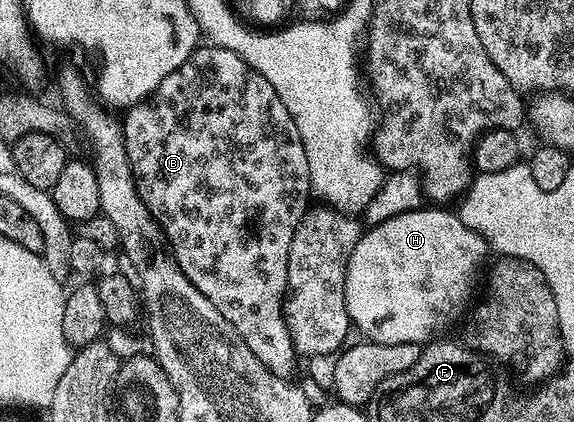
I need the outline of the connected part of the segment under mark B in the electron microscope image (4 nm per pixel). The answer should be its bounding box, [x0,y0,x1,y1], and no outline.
[122,46,312,377]

